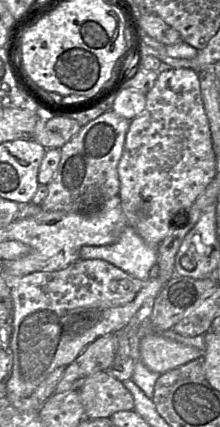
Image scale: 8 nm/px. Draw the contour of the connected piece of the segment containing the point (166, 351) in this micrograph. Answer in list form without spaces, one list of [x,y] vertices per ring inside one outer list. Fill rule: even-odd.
[[[148,333],[140,340],[140,360],[152,372],[163,374],[202,357],[198,349]]]

